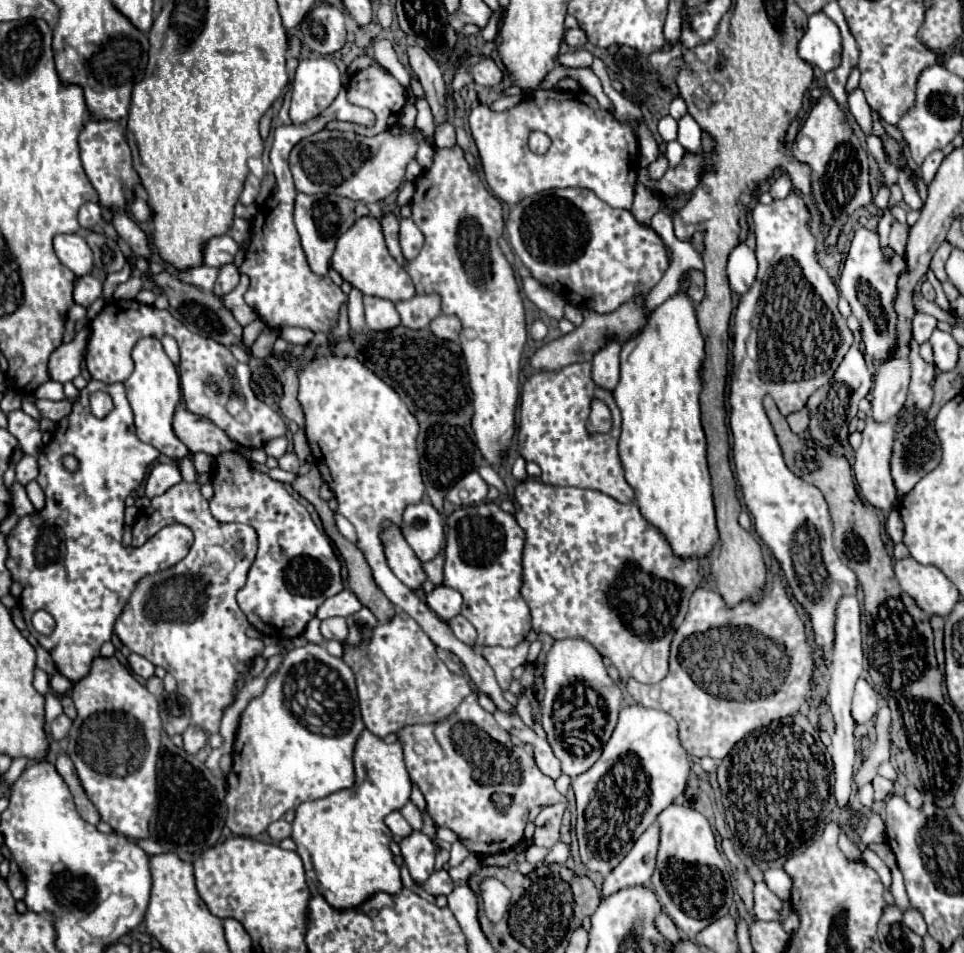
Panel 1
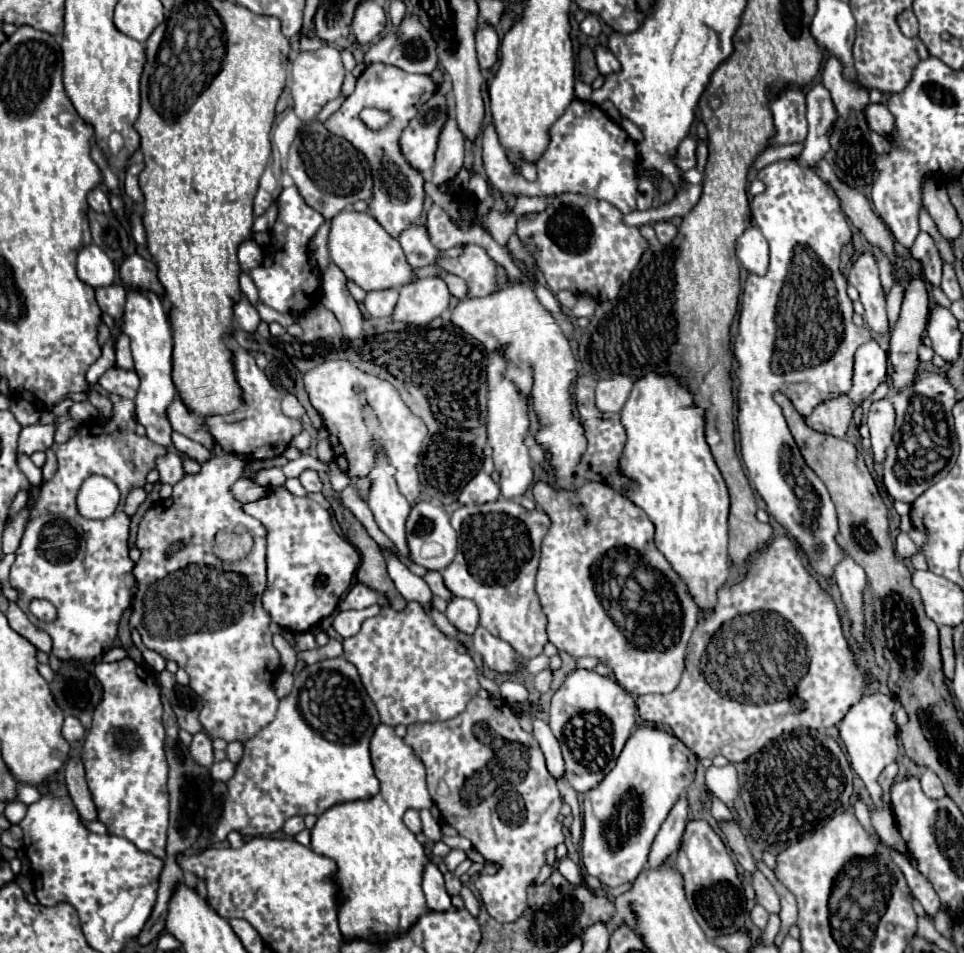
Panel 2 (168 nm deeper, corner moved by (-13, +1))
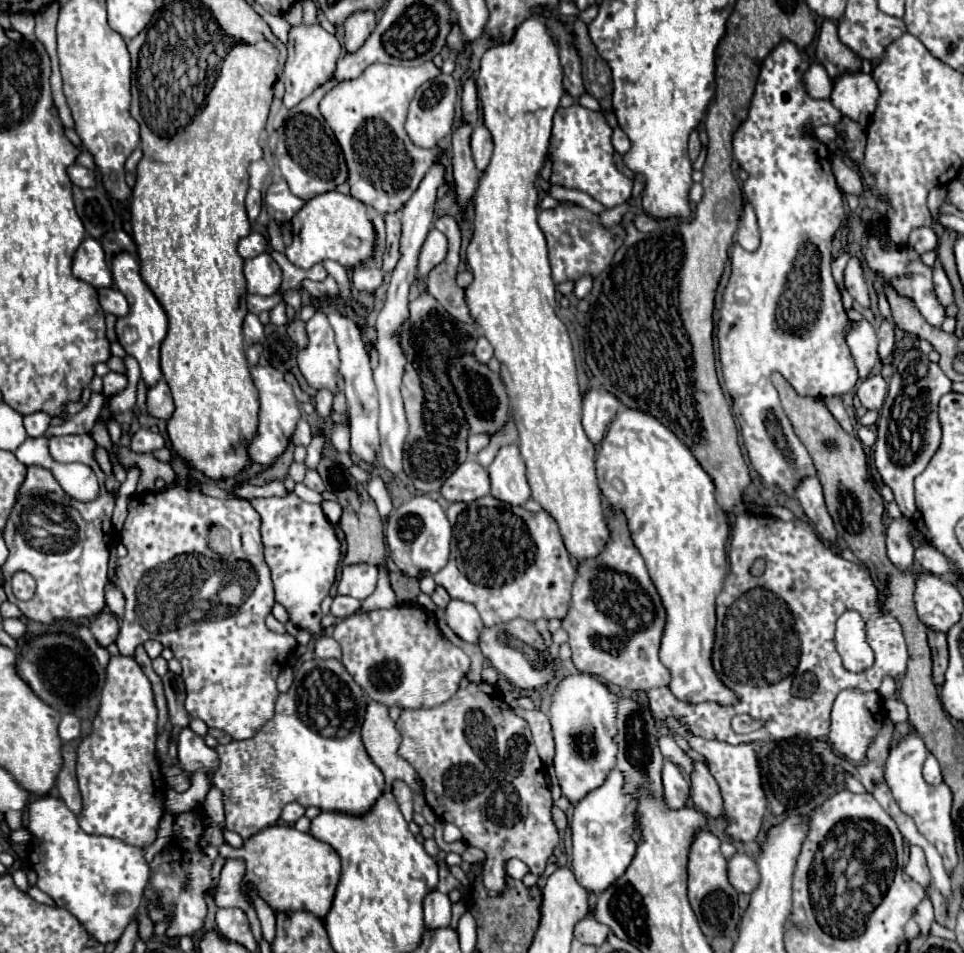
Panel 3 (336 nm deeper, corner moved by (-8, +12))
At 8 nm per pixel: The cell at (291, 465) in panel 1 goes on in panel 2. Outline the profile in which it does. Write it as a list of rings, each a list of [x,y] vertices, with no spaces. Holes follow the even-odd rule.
[[[304,470],[300,474],[300,482],[306,488],[306,492],[320,492],[322,490],[322,482],[318,478],[318,472],[314,472],[314,470]]]

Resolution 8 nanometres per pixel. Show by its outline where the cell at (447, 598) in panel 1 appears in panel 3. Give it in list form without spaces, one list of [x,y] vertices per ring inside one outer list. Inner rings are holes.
[[[451,599],[445,609],[445,621],[455,635],[459,635],[467,643],[477,643],[479,633],[483,629],[481,617],[471,607],[471,603],[463,603],[459,599]]]

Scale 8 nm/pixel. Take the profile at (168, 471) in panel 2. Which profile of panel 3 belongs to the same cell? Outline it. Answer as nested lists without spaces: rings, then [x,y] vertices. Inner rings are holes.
[[[139,429],[137,433],[131,435],[129,447],[137,453],[151,453],[155,449],[165,447],[165,439],[159,433],[153,433],[151,429]]]

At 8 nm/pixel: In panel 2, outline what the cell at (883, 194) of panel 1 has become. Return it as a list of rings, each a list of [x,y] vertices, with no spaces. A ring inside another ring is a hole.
[[[883,256],[878,265],[880,271],[881,284],[884,288],[884,293],[888,295],[894,282],[892,277],[891,264],[889,262],[889,259],[886,256]]]

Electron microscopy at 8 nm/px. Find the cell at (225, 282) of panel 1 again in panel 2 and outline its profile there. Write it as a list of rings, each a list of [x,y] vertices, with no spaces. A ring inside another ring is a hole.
[[[240,294],[240,300],[234,304],[234,320],[242,330],[248,330],[248,332],[254,332],[260,322],[256,308],[248,302],[246,294]]]

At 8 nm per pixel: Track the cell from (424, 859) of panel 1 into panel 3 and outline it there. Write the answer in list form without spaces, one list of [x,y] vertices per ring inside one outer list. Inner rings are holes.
[[[431,891],[425,897],[425,927],[431,929],[443,929],[451,923],[451,901],[447,895],[439,891]]]

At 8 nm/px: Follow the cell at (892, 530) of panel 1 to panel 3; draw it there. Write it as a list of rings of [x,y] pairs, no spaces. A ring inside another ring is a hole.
[[[895,519],[887,529],[887,555],[891,563],[901,571],[913,569],[913,551],[911,547],[911,523],[907,519]]]

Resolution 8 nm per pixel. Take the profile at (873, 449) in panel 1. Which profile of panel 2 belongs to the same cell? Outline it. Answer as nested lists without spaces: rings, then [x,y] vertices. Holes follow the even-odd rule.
[[[888,398],[872,402],[868,426],[870,426],[874,462],[886,460],[886,448],[890,446],[890,442],[894,438],[894,420],[896,420],[896,412]]]

